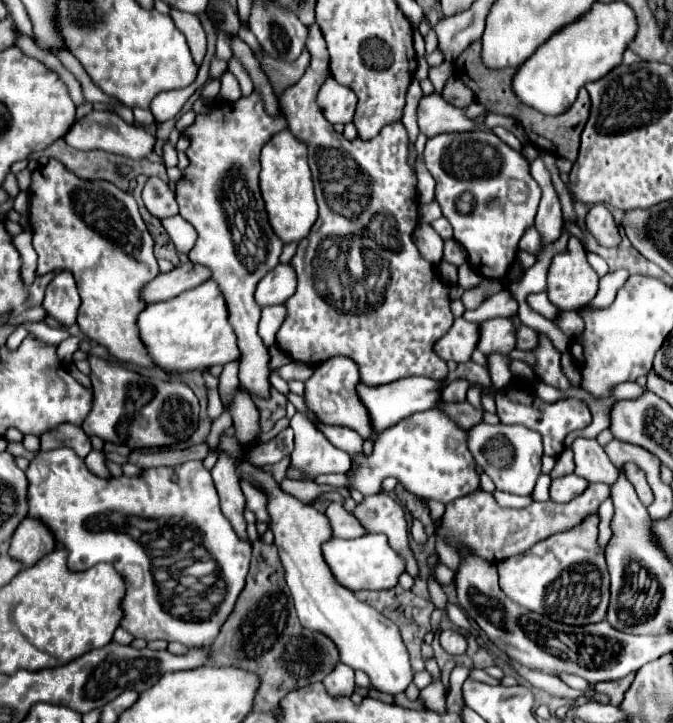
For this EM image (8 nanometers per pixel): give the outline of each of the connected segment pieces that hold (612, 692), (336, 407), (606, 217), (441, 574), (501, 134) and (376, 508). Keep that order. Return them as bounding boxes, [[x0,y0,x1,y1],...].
[[595,673,635,705],[305,357,375,439],[585,205,621,247],[435,564,455,585],[493,127,521,151],[353,491,417,577]]

